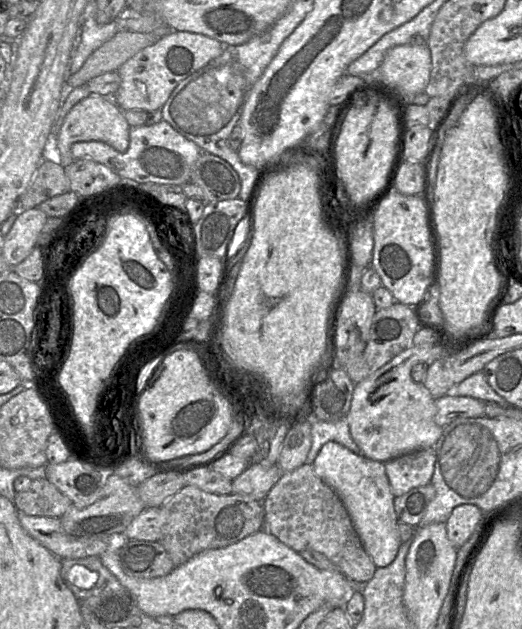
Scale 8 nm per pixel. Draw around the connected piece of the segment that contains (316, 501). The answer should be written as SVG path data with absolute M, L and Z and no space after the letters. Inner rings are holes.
M311 464L283 473L262 501L264 518L261 530L271 533L296 552L314 549L338 566L354 584L366 584L377 567L363 548L350 516L337 493L314 472Z

